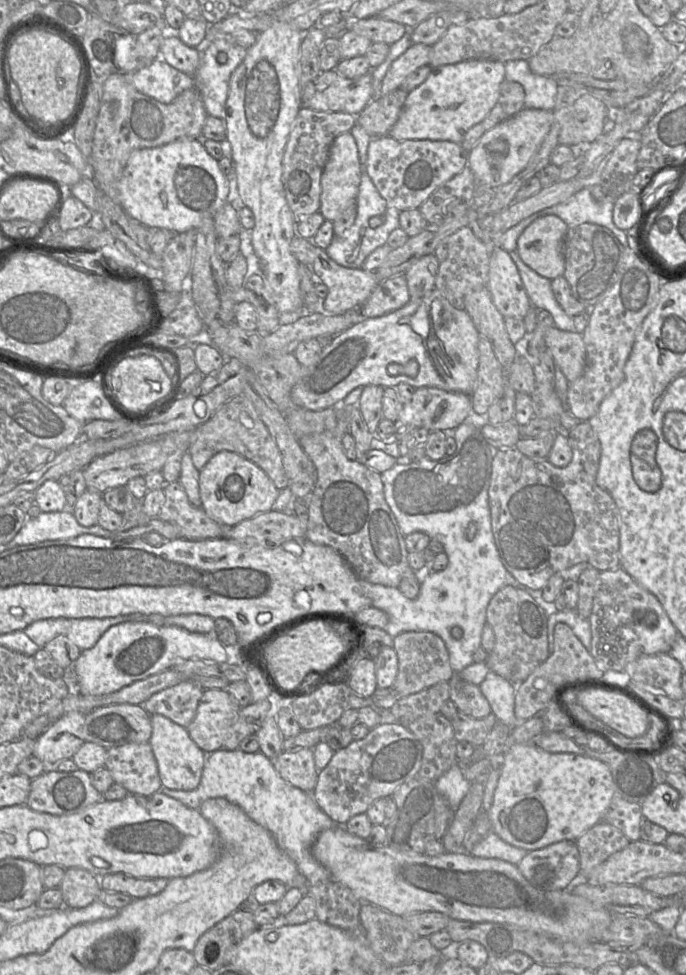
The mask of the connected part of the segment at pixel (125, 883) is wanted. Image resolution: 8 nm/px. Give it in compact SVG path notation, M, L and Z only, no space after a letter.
M111 873L100 877L102 889L120 892L133 899L153 896L162 892L167 886L168 878L136 878L124 873Z

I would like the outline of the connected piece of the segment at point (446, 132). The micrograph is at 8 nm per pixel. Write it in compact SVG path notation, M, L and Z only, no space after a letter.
M467 60L459 62L456 64L449 64L439 66L437 68L432 68L431 73L427 79L414 90L408 93L408 96L405 100L404 106L400 113L400 116L389 132L389 136L393 137L396 140L435 140L435 141L451 141L454 143L461 144L464 139L466 132L474 125L481 122L492 110L495 104L498 101L500 95L500 85L505 80L505 63L500 61L490 61L490 60Z

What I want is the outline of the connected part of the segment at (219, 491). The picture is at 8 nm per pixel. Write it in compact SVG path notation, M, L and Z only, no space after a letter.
M220 451L200 471L199 491L202 509L222 526L238 523L273 509L280 490L256 464L231 451Z

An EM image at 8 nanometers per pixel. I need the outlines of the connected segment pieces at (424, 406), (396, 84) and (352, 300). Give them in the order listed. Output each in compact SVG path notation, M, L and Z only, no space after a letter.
M433 387L416 389L412 400L405 404L395 422L396 440L400 441L411 431L425 428L430 432L455 430L469 419L472 413L471 395L460 392L448 392Z
M413 44L405 53L392 62L383 78L379 95L384 96L400 88L406 78L422 66L429 64L432 46Z
M313 246L311 268L313 274L328 288L322 311L330 315L360 308L380 283L374 271L343 267L317 246Z

